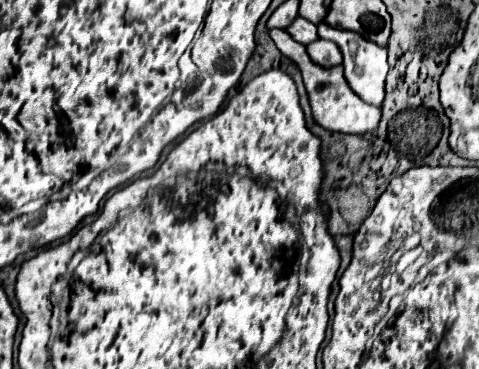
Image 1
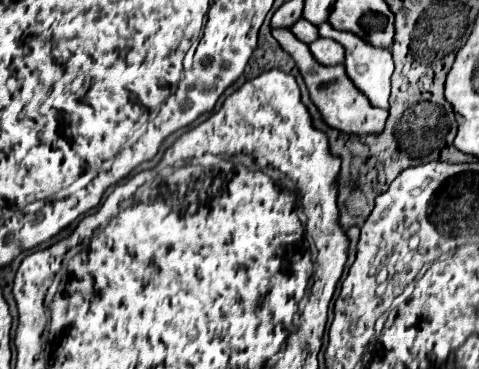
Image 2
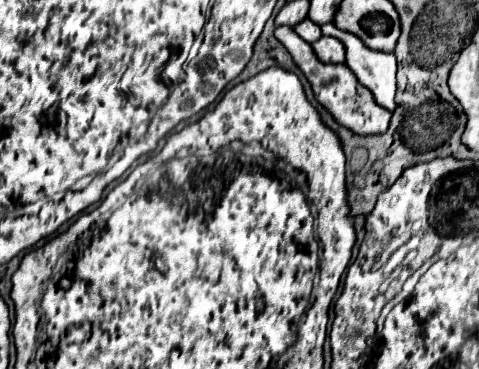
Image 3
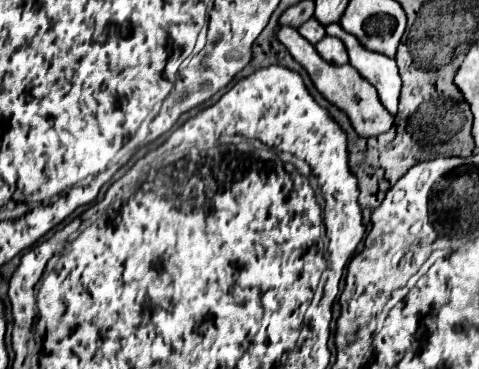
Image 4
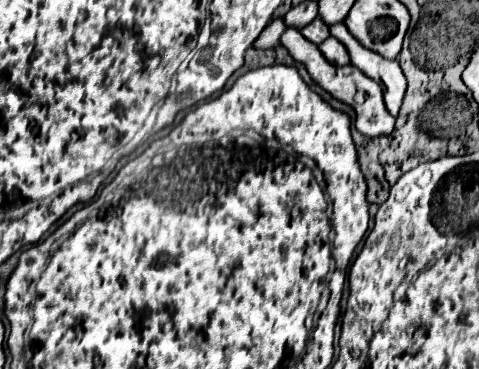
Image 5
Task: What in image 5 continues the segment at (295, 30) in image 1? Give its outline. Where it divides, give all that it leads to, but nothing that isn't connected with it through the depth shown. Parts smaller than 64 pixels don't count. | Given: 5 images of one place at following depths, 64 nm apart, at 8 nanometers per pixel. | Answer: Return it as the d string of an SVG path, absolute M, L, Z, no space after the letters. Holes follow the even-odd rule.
M316 18L316 20L312 20L312 24L308 24L308 26L304 26L302 30L300 30L310 42L314 42L314 44L322 44L328 36L330 36L330 30L328 30L328 26L320 20L320 18Z

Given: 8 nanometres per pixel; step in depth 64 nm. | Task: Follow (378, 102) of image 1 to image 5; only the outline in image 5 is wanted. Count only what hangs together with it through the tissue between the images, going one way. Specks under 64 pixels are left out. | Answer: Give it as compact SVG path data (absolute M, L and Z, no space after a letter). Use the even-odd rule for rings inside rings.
M344 22L330 26L330 34L334 38L338 38L346 46L346 50L350 54L350 60L352 60L352 64L356 64L356 68L360 68L366 76L370 76L370 78L380 82L382 92L384 92L384 104L386 104L388 112L392 116L398 116L398 110L402 106L402 100L404 100L404 94L406 94L406 86L408 86L400 64L396 60L386 60L380 54L364 48L350 34L350 30L346 28Z

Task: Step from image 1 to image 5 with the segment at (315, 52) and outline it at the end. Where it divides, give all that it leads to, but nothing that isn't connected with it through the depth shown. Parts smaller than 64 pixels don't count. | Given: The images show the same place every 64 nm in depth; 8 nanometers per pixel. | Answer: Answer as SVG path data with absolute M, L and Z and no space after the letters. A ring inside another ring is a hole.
M330 36L328 40L324 40L318 48L320 48L320 52L326 56L326 60L328 60L330 64L346 66L346 64L350 62L350 56L348 56L344 44L340 44L340 40L336 40L336 38L332 38L332 36Z

